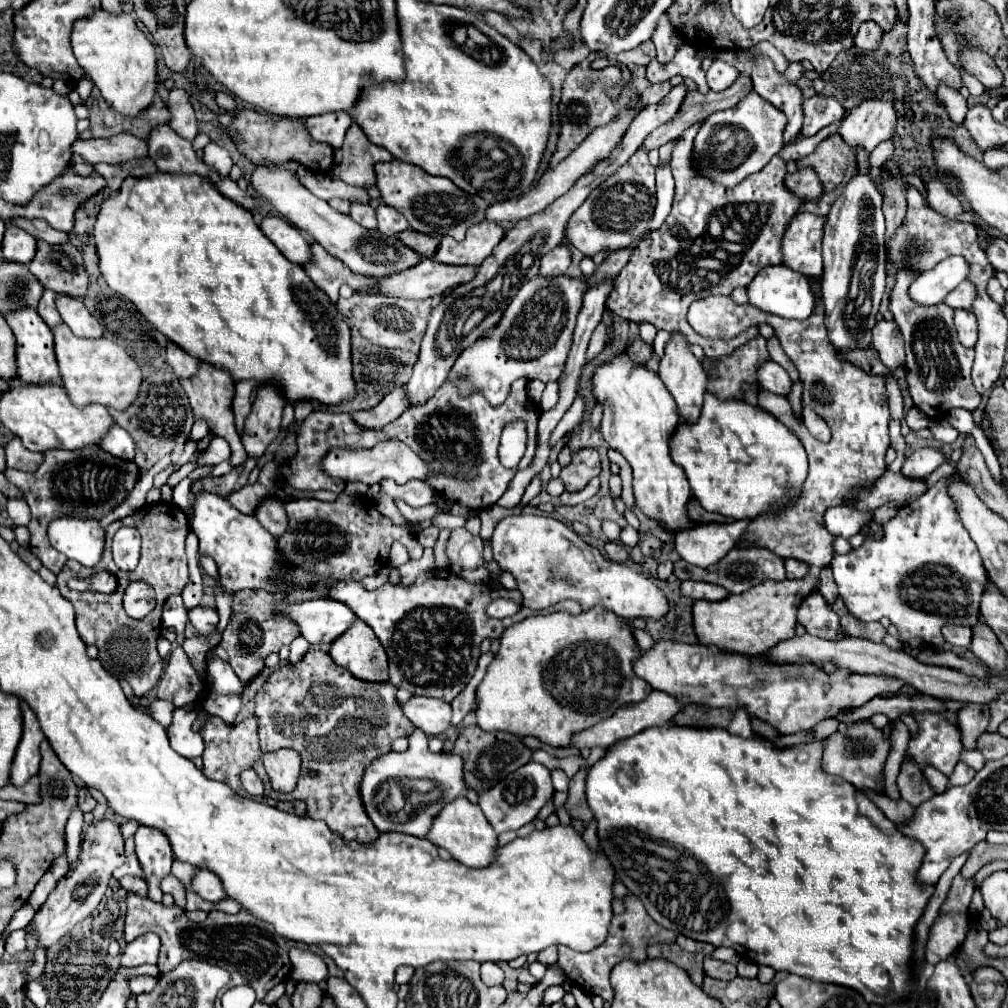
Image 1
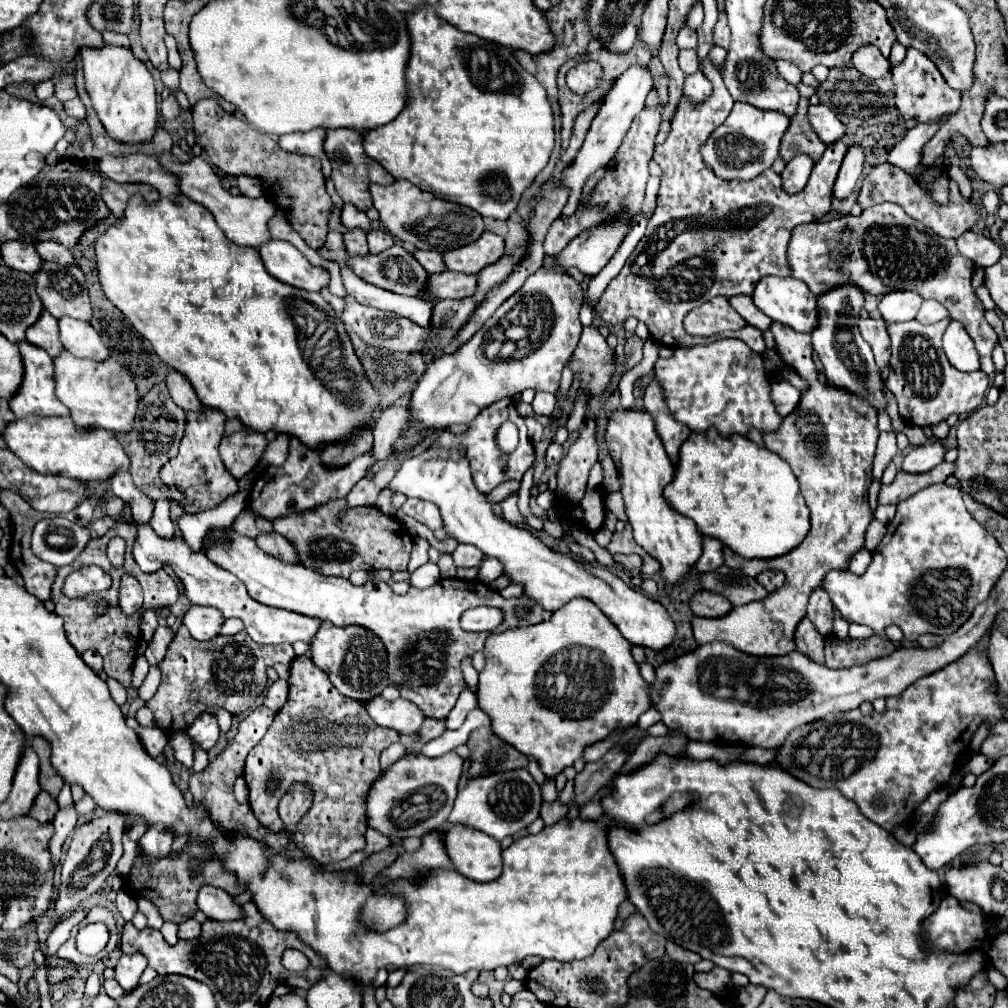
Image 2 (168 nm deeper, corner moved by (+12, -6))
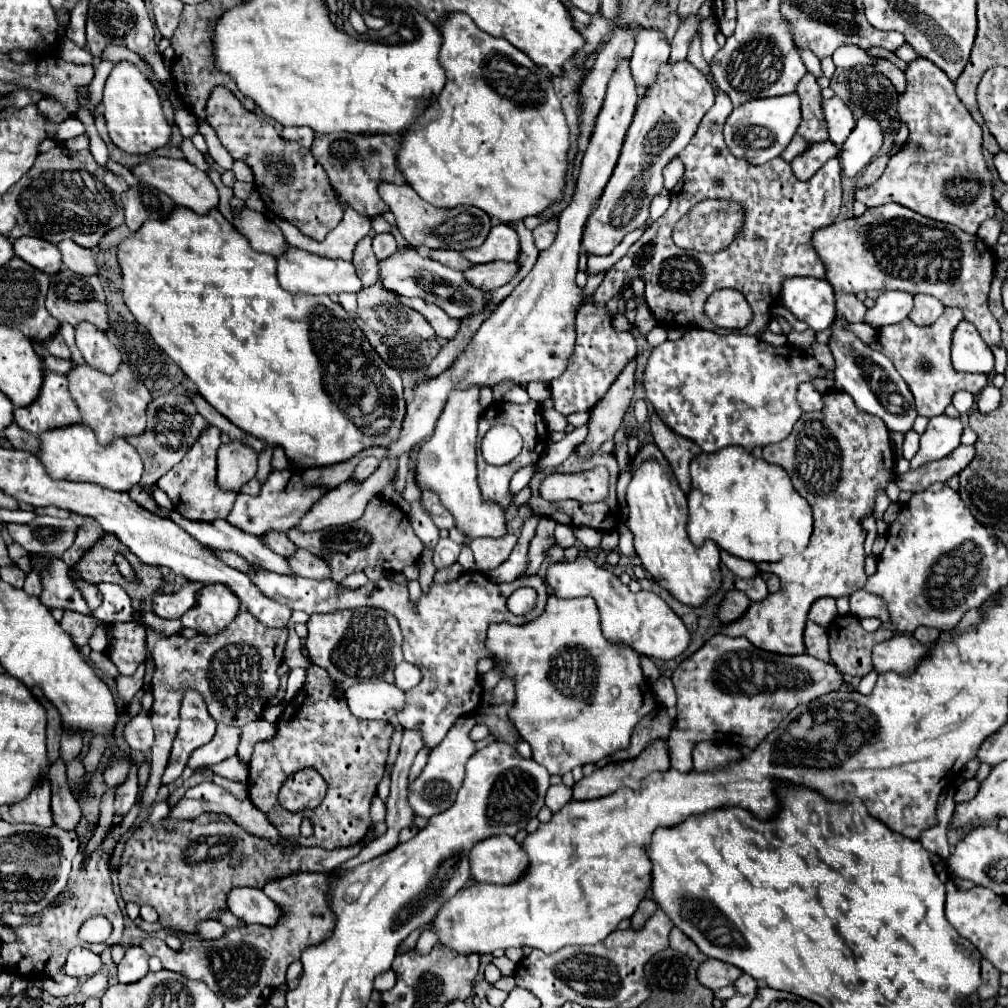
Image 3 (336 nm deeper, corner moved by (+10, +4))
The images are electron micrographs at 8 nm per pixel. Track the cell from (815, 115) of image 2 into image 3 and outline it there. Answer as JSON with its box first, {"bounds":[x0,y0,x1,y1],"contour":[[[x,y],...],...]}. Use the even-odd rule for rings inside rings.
{"bounds":[823,96,855,146],"contour":[[[837,96],[831,100],[823,100],[823,110],[825,110],[827,126],[829,126],[829,140],[837,146],[843,146],[843,142],[855,128],[855,118],[851,110]]]}

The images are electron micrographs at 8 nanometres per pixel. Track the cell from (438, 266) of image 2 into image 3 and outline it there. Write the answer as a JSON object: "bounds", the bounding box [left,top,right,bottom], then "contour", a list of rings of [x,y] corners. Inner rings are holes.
{"bounds":[429,250,473,272],"contour":[[[431,250],[429,258],[441,262],[443,266],[449,266],[449,268],[453,268],[453,270],[461,270],[461,272],[473,266],[467,258],[461,256],[461,252],[451,252],[451,250]]]}

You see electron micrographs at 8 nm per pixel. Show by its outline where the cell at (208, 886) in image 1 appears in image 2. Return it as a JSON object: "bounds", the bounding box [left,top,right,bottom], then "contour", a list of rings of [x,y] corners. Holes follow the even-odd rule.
{"bounds":[197,886,241,920],"contour":[[[201,886],[197,892],[197,908],[215,920],[237,920],[241,916],[241,908],[233,902],[231,894],[215,886]]]}

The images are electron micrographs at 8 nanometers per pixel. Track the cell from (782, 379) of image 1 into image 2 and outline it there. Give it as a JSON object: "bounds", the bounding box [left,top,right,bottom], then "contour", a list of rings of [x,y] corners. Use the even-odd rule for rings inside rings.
{"bounds":[771,380,799,416],"contour":[[[773,380],[771,382],[771,400],[773,400],[775,410],[781,416],[787,416],[787,412],[791,412],[791,408],[795,408],[795,404],[799,402],[799,390],[793,388],[785,380]]]}

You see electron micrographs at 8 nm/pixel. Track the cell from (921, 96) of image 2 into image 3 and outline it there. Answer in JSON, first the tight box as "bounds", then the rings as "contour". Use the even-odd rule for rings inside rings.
{"bounds":[855,58,997,234],"contour":[[[917,58],[909,64],[905,76],[907,90],[899,96],[897,110],[901,122],[909,128],[907,146],[889,158],[883,176],[875,184],[857,190],[855,200],[869,208],[897,202],[917,210],[917,214],[977,234],[981,222],[997,214],[993,176],[981,152],[981,128],[957,98],[955,84],[933,62]]]}

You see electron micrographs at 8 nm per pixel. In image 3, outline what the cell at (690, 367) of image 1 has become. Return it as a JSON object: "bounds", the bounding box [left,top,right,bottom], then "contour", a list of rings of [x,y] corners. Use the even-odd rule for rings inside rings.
{"bounds":[649,412,701,494],"contour":[[[655,412],[649,418],[649,426],[651,426],[651,434],[655,438],[657,448],[663,452],[663,456],[667,458],[667,462],[673,468],[673,474],[681,486],[681,490],[685,494],[689,494],[691,488],[691,476],[689,476],[689,464],[691,460],[695,460],[701,452],[697,446],[693,446],[693,442],[689,442],[687,438],[677,438],[677,434],[673,434],[657,416]]]}

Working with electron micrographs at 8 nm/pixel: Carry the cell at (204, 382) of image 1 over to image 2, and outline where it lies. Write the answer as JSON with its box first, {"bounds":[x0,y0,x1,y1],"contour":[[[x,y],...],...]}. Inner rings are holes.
{"bounds":[161,406,239,514],"contour":[[[203,406],[201,412],[185,412],[185,418],[185,436],[181,438],[179,454],[163,466],[161,478],[169,486],[169,498],[179,502],[185,512],[195,514],[221,504],[229,494],[235,494],[239,486],[235,476],[229,474],[219,458],[219,442],[223,438],[227,420],[225,414],[217,408]]]}

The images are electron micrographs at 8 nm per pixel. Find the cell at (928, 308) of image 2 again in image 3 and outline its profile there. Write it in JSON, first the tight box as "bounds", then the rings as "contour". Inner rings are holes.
{"bounds":[909,294,945,324],"contour":[[[917,294],[913,310],[909,312],[909,320],[915,324],[933,324],[941,316],[943,310],[945,308],[941,306],[941,302],[937,302],[937,298]]]}

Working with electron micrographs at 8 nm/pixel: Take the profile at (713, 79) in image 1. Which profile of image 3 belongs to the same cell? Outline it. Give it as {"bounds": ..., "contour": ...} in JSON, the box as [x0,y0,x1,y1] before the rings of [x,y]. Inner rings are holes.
{"bounds":[583,60,715,254],"contour":[[[689,60],[661,64],[657,80],[647,88],[645,96],[637,104],[619,162],[603,190],[599,206],[591,212],[585,224],[583,248],[589,254],[611,254],[625,234],[645,224],[651,200],[663,190],[661,170],[691,142],[701,118],[713,102],[715,94],[711,84]]]}

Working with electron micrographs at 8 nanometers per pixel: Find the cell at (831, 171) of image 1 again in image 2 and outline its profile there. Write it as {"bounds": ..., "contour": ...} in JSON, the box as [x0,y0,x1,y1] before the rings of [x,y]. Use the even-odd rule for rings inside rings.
{"bounds":[779,98,827,162],"contour":[[[801,98],[797,114],[791,118],[791,124],[781,140],[779,156],[785,162],[793,160],[799,154],[807,154],[813,162],[817,162],[819,152],[825,152],[825,148],[827,148],[827,144],[823,144],[815,136],[815,132],[811,132],[811,126],[807,124],[807,106],[809,106],[809,100]]]}

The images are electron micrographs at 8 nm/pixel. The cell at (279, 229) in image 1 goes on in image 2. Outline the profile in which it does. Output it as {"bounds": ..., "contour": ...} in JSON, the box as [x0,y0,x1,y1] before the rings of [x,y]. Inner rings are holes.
{"bounds":[259,238,329,292],"contour":[[[271,238],[259,246],[259,252],[267,272],[285,284],[309,292],[319,292],[329,284],[329,272],[309,264],[309,260],[285,240]]]}

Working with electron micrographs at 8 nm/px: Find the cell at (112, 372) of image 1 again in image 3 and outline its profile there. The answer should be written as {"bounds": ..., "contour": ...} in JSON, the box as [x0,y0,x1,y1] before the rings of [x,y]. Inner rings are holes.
{"bounds":[67,364,153,446],"contour":[[[81,364],[67,374],[67,380],[69,380],[69,392],[73,394],[73,400],[81,410],[83,424],[97,434],[101,446],[111,444],[115,438],[131,438],[145,432],[147,406],[151,404],[153,396],[145,388],[145,384],[135,378],[129,366],[121,364],[117,374],[107,376],[101,374],[99,370],[93,370],[89,364]]]}

